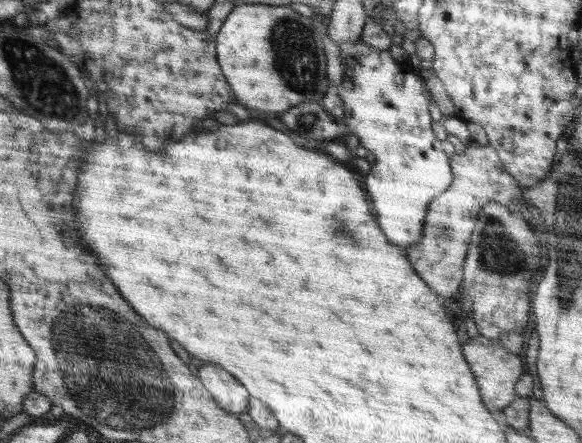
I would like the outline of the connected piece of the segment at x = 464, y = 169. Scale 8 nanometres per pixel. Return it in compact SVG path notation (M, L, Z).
M489 144L460 148L450 157L453 183L427 206L423 237L406 249L408 260L419 277L442 299L460 291L464 261L482 207L495 201L511 213L526 203L515 177L504 169L497 150Z

